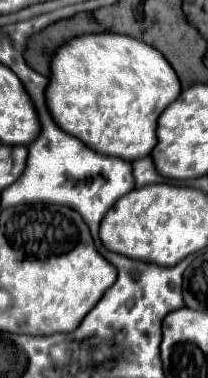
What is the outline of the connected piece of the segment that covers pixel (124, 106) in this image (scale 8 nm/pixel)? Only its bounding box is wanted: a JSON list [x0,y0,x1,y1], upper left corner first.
[46,34,182,162]

